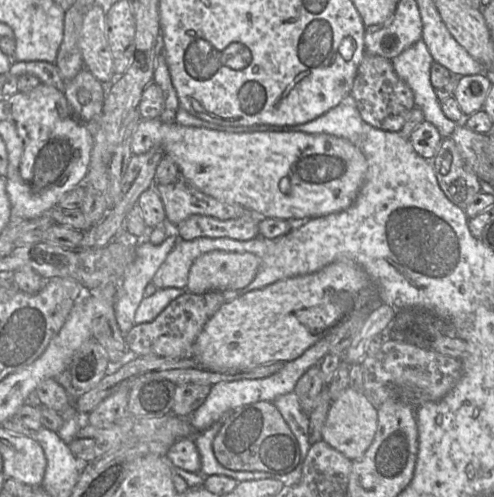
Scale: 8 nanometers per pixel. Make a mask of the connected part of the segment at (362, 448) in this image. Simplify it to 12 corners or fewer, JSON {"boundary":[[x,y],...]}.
{"boundary":[[348,387],[330,405],[322,440],[352,461],[373,442],[378,409]]}

